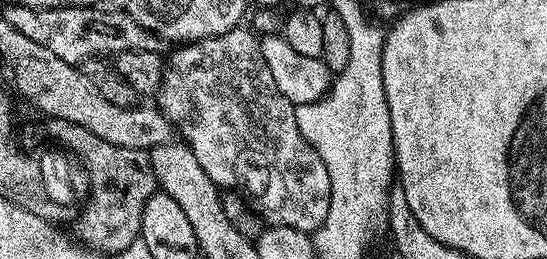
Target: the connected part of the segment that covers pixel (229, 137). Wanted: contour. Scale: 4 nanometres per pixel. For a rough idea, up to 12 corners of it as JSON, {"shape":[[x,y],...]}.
{"shape":[[246,26],[186,42],[156,104],[267,225],[328,218],[320,162]]}

